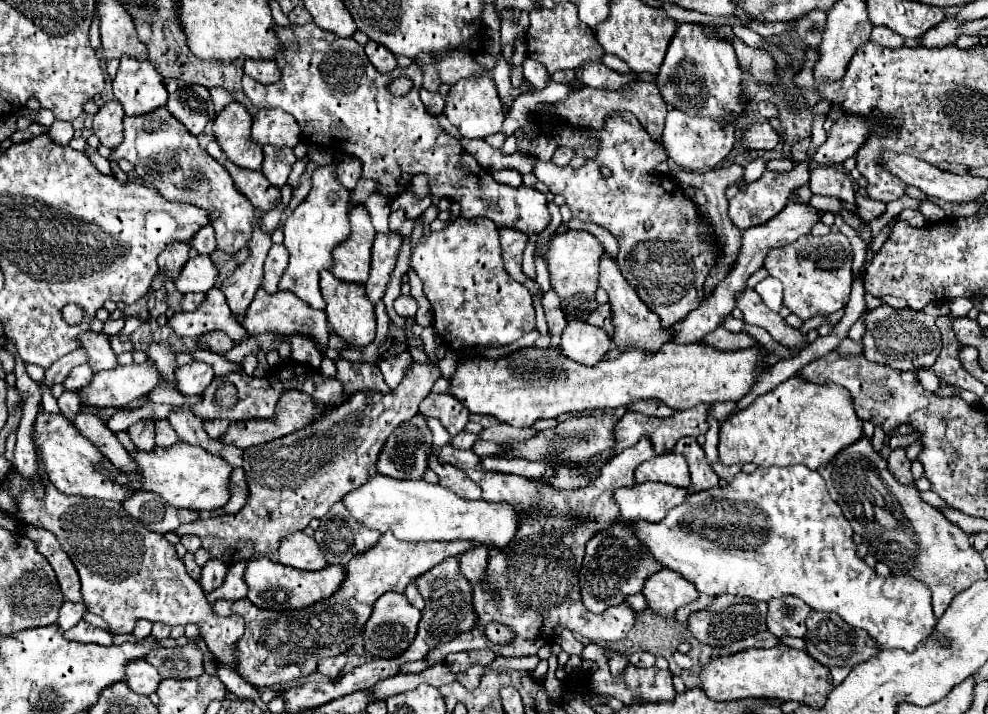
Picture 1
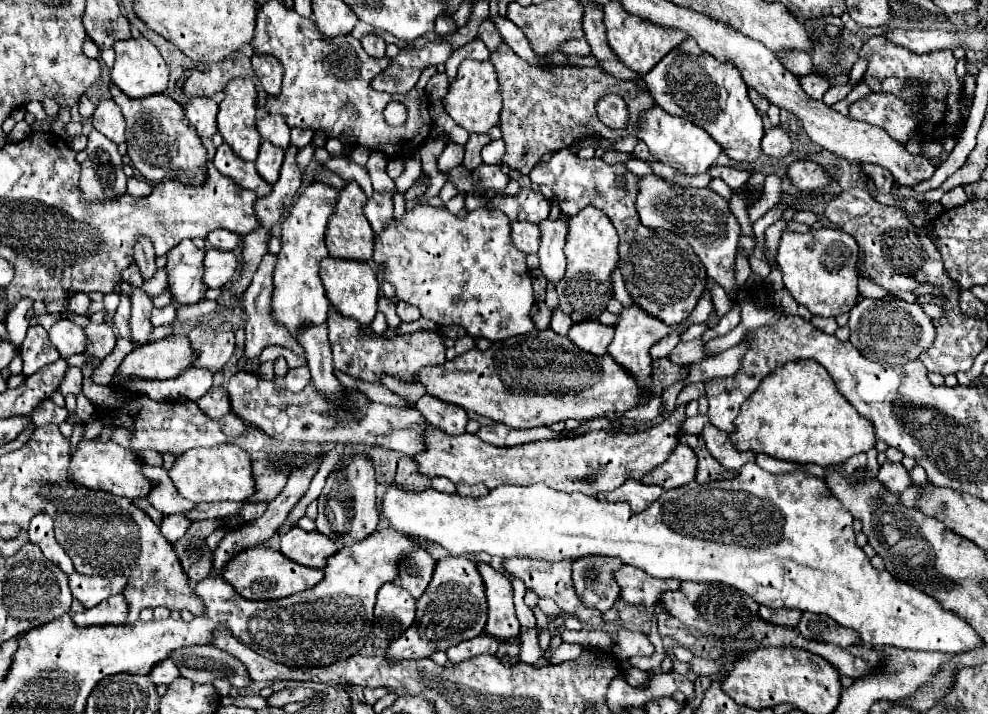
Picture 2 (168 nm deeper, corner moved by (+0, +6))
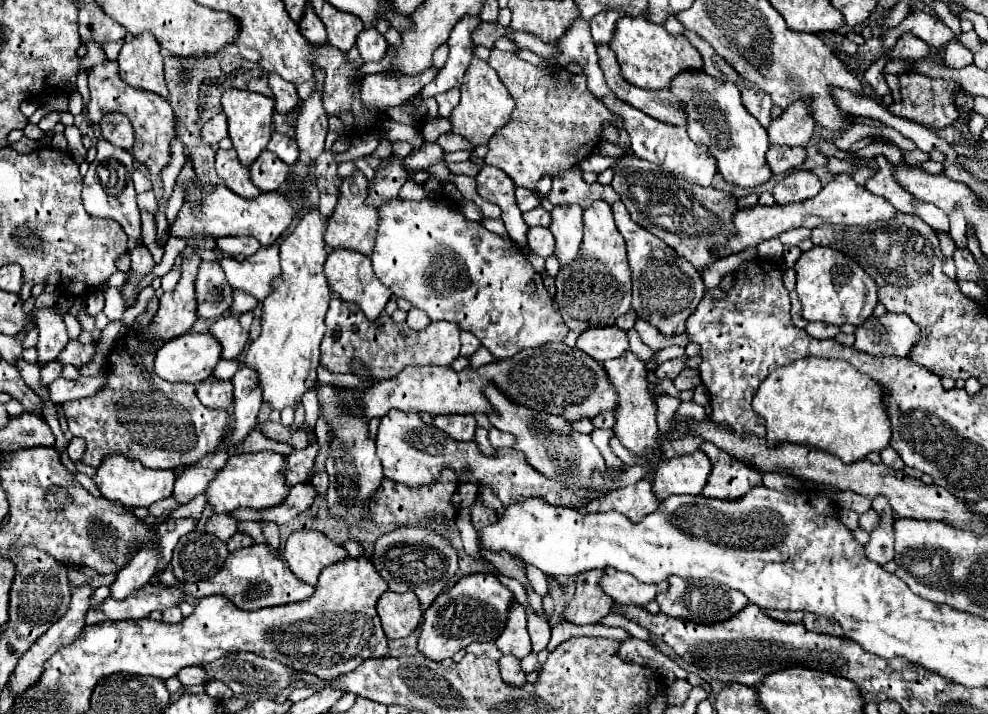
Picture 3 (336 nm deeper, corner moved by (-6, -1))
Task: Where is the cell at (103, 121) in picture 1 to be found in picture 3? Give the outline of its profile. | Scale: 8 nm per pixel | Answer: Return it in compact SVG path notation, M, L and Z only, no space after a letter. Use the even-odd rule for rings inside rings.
M108 112L108 114L104 114L104 118L100 122L100 130L102 130L102 138L106 136L106 140L110 144L114 144L114 146L130 150L132 144L134 144L132 124L120 112Z

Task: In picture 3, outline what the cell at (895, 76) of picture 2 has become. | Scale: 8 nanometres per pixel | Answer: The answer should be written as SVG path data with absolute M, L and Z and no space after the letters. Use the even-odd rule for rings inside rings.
M954 38L950 44L948 44L948 58L944 58L946 66L950 68L964 68L968 64L972 64L972 52L960 44L958 38Z

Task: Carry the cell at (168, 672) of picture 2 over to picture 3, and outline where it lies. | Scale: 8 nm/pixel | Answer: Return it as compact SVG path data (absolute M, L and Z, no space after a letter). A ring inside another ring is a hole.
M192 666L192 668L184 668L178 672L178 678L184 686L196 686L196 684L204 684L204 682L210 682L214 680L210 674L206 674L204 668L200 666Z

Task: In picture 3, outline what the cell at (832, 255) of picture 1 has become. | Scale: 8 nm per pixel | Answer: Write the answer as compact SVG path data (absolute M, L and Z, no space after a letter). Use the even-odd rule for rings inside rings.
M814 246L804 252L796 262L796 292L802 304L802 318L808 322L828 322L828 324L854 324L862 326L874 312L878 304L878 286L876 282L848 256Z

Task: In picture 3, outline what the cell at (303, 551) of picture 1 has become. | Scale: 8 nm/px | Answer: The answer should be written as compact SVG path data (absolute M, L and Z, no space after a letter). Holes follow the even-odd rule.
M296 530L290 534L284 546L284 558L290 570L306 584L316 586L320 572L348 558L346 548L328 540L322 532L316 530Z

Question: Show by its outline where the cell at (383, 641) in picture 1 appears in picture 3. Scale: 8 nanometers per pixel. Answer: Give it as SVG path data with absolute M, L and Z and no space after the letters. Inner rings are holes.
M386 590L380 600L378 600L378 616L382 620L384 634L394 640L394 638L406 638L416 630L416 626L422 620L422 608L412 592L396 594Z

